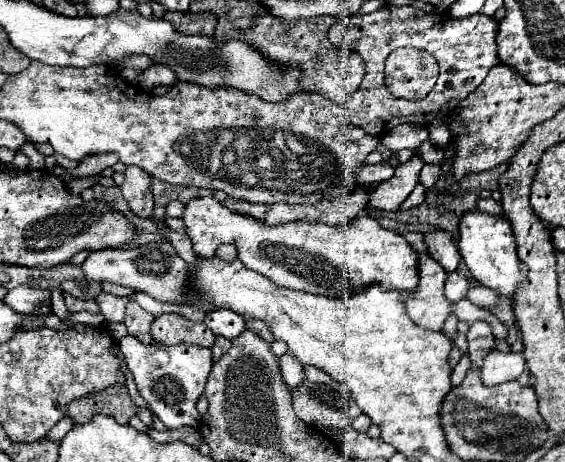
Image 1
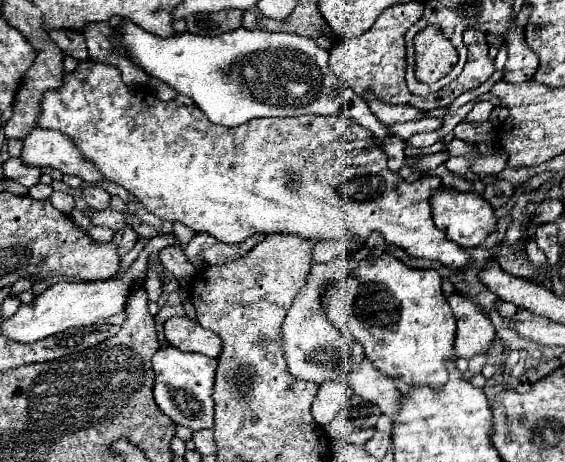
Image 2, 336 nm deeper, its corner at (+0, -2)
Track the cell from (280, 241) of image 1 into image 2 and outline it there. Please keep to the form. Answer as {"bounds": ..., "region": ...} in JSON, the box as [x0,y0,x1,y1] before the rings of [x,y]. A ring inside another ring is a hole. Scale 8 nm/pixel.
{"bounds":[324,252,456,388],"region":[[[384,252],[380,256],[376,256],[376,260],[372,258],[366,258],[362,260],[352,276],[344,282],[344,284],[328,284],[328,288],[324,288],[324,314],[328,316],[328,320],[332,324],[336,324],[336,328],[340,328],[344,334],[352,334],[362,346],[364,346],[364,352],[366,352],[366,358],[372,360],[372,364],[386,376],[390,378],[400,378],[404,380],[406,384],[432,384],[432,388],[440,388],[446,380],[448,380],[448,372],[446,372],[446,360],[454,360],[454,352],[452,352],[452,346],[454,346],[454,334],[456,334],[456,318],[442,294],[442,288],[440,288],[440,274],[436,270],[420,270],[420,268],[408,268],[404,262],[400,262],[394,254],[390,252]]]}

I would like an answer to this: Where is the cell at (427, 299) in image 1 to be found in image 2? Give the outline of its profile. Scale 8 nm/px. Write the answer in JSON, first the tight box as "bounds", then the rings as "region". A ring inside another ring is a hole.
{"bounds":[448,292,494,358],"region":[[[454,292],[448,298],[448,304],[456,318],[456,340],[454,354],[456,358],[472,358],[474,354],[488,352],[494,342],[494,326],[488,314],[474,304],[474,300],[462,292]]]}

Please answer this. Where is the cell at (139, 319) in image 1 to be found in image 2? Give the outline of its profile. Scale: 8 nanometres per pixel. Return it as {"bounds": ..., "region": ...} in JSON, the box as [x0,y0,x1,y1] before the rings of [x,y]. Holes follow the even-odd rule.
{"bounds":[154,292,184,346],"region":[[[177,292],[171,293],[166,300],[166,304],[160,308],[160,312],[154,316],[154,322],[156,322],[156,334],[158,334],[158,340],[162,346],[166,346],[166,338],[164,338],[164,332],[162,332],[162,326],[168,318],[172,316],[184,316],[184,308],[182,308],[182,302],[180,302],[179,294]]]}

